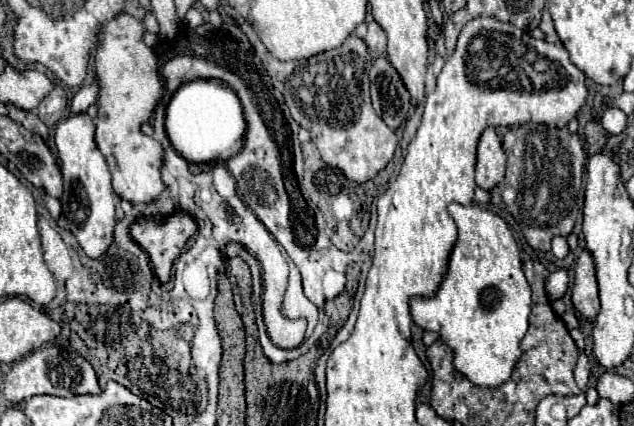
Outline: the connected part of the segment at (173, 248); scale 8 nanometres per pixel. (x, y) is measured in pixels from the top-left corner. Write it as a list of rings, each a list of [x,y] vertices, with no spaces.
[[[177,212],[161,222],[139,220],[131,226],[131,236],[147,252],[155,278],[167,284],[173,262],[185,250],[187,240],[197,232],[197,224],[189,214]]]

